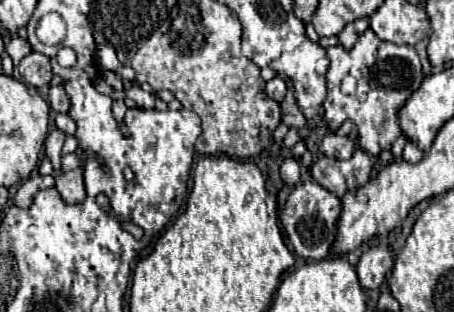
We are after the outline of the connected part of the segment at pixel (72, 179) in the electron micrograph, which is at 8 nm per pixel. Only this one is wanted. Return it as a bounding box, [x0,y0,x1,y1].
[55,169,85,203]

